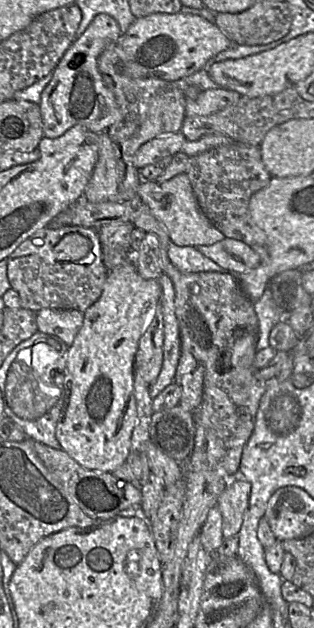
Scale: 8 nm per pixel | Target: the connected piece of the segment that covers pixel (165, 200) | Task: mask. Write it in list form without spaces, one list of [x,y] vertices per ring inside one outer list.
[[[186,172],[162,184],[142,181],[137,190],[137,197],[149,207],[154,217],[163,223],[171,242],[178,246],[212,245],[225,238],[200,209]]]

